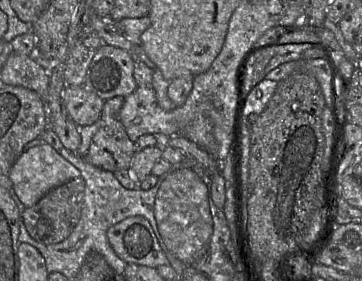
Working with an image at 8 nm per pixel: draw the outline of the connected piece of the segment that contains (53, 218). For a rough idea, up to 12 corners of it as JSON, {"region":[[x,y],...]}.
{"region":[[84,179],[49,191],[21,213],[31,238],[66,239],[80,219]]}

